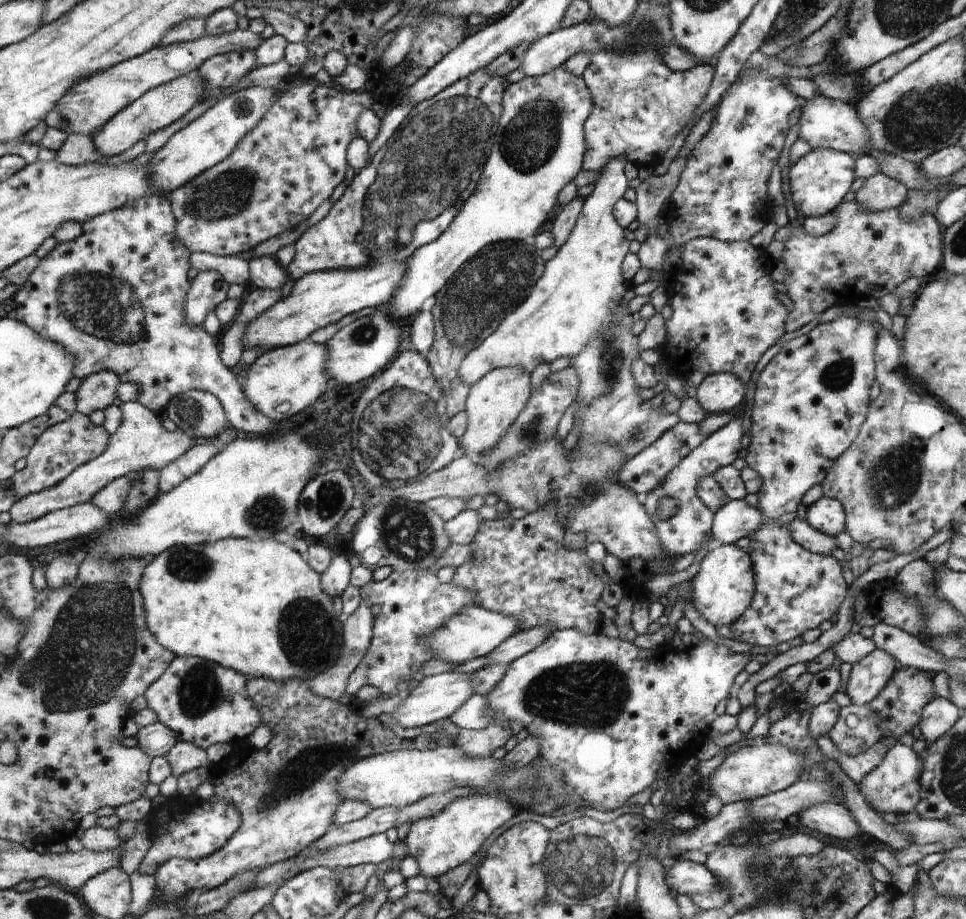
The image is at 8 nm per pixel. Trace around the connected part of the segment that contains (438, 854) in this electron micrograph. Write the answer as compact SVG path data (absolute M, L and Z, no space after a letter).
M462 796L450 802L440 814L413 822L405 838L409 854L416 858L420 874L437 879L438 874L468 862L484 840L514 816L514 806L503 796Z

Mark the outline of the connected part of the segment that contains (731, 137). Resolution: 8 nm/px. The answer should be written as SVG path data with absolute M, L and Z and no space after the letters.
M753 61L725 92L708 134L704 135L692 154L686 158L680 182L671 194L674 204L678 204L678 214L682 218L682 224L670 224L668 228L676 247L680 248L690 240L700 237L716 238L724 242L749 241L766 226L771 199L768 196L768 178L781 156L780 150L786 138L784 132L790 130L790 116L798 106L798 98L786 86L786 79L788 78L771 78L768 72L754 67Z

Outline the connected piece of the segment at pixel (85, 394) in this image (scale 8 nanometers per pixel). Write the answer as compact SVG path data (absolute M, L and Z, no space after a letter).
M102 371L90 375L83 380L76 392L78 395L79 411L92 416L98 410L105 411L109 406L119 402L118 388L122 378L114 372Z

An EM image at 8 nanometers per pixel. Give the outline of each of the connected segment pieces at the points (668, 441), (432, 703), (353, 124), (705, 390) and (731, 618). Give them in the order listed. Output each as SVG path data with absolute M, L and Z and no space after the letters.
M680 420L674 428L666 431L660 439L654 440L654 444L646 446L639 454L628 459L626 464L622 464L622 468L618 470L616 478L622 486L630 488L632 492L636 492L641 498L647 493L652 492L654 488L658 488L658 484L662 484L668 472L672 468L676 468L679 462L688 456L699 444L706 440L706 436L700 432L700 423L687 423Z
M450 671L438 675L428 675L419 679L418 686L412 690L407 698L401 700L400 708L389 717L395 721L396 726L404 729L436 723L442 718L454 715L458 707L465 704L472 694L475 694L474 686L472 686L472 680L470 680L468 673Z
M314 77L310 80L302 81L299 84L292 84L284 91L284 94L277 98L275 102L270 106L269 112L258 122L257 127L248 132L234 154L230 158L226 158L224 162L218 164L214 168L211 168L208 172L204 172L198 176L196 180L192 180L190 184L182 186L180 190L173 192L172 201L174 206L174 212L178 218L178 238L182 241L193 253L196 252L208 252L218 256L234 256L242 255L247 256L253 252L254 248L260 243L264 243L268 239L274 239L276 236L285 234L294 230L294 226L298 226L310 218L310 215L324 202L330 198L330 194L334 192L334 188L346 178L346 172L348 172L348 162L346 162L346 148L349 148L350 142L356 138L357 134L357 121L358 116L366 109L370 109L370 102L372 96L370 94L358 94L358 92L342 92L342 88L334 88L332 83L321 84Z
M710 374L697 387L696 399L709 414L730 412L744 400L744 384L734 374Z
M722 544L708 552L700 564L700 570L692 579L691 601L713 626L730 626L745 614L754 597L753 559L738 546Z

